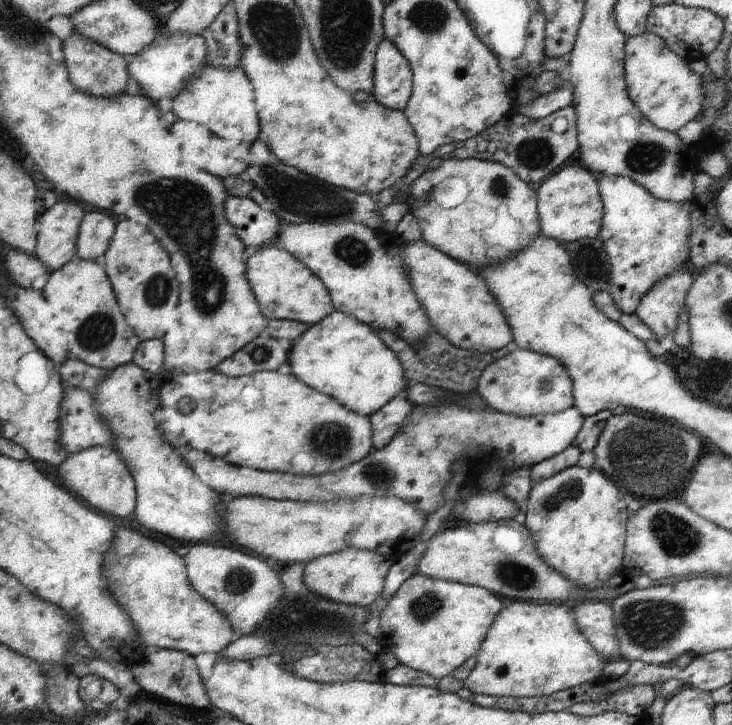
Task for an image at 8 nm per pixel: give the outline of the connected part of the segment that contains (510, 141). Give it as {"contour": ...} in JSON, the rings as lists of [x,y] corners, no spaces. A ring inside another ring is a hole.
{"contour":[[[572,105],[557,110],[540,120],[530,120],[522,114],[510,112],[496,122],[494,126],[483,130],[482,134],[477,134],[472,140],[464,142],[464,146],[461,148],[455,148],[454,152],[447,157],[456,158],[456,160],[474,159],[498,162],[498,164],[510,168],[524,182],[538,184],[550,176],[560,164],[564,164],[578,150],[577,136],[576,113]],[[557,118],[564,118],[568,124],[566,131],[560,134],[552,130],[552,123]]]}

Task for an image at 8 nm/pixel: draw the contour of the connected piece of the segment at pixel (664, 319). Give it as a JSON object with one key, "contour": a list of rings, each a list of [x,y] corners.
{"contour":[[[689,266],[676,270],[674,274],[662,278],[642,296],[635,314],[654,331],[656,341],[672,336],[678,328],[678,316],[685,306],[686,296],[693,285],[695,271]]]}

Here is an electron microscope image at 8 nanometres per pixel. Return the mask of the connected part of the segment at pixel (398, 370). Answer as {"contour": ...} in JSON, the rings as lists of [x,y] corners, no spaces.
{"contour":[[[332,311],[320,322],[311,325],[290,349],[287,358],[290,364],[292,376],[296,376],[300,382],[312,386],[314,390],[322,392],[326,396],[332,396],[340,404],[344,404],[348,410],[369,417],[378,412],[384,404],[394,400],[397,395],[404,395],[409,382],[404,378],[404,368],[398,360],[398,356],[382,342],[382,339],[366,326],[363,322],[344,314],[342,311]]]}

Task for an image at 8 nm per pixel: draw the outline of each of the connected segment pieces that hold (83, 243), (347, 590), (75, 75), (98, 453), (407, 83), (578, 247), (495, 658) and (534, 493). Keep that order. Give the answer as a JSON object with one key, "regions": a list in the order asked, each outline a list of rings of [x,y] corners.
{"regions":[[[[96,210],[85,213],[76,239],[76,255],[92,261],[98,256],[105,256],[114,236],[115,226],[112,214],[106,211]]],[[[348,548],[334,554],[318,556],[310,564],[306,564],[306,568],[303,570],[304,586],[320,598],[338,604],[346,604],[346,606],[366,608],[382,596],[384,578],[394,563],[395,561],[383,557],[382,554],[370,552],[370,550]]],[[[75,33],[64,42],[63,55],[62,62],[70,72],[70,80],[76,88],[80,88],[96,98],[114,98],[120,94],[128,94],[127,88],[131,77],[128,74],[128,66],[123,56]]],[[[100,445],[69,455],[66,462],[58,466],[58,476],[68,492],[98,508],[104,514],[116,518],[128,518],[135,512],[137,490],[126,463],[112,446]]],[[[383,39],[375,54],[375,100],[386,108],[403,112],[412,96],[413,74],[400,50]]],[[[584,238],[563,244],[570,253],[573,273],[593,293],[608,291],[610,284],[610,265],[602,245],[598,238]]],[[[514,601],[504,607],[490,624],[488,634],[482,646],[478,648],[475,656],[476,666],[464,681],[464,687],[476,695],[488,694],[488,696],[498,696],[498,698],[538,698],[584,683],[595,684],[602,681],[602,666],[606,662],[602,660],[602,655],[590,646],[590,642],[578,628],[571,612],[572,608],[566,603]]],[[[576,465],[532,485],[528,500],[524,504],[524,525],[533,534],[534,548],[538,556],[552,570],[570,578],[570,582],[576,582],[582,590],[596,590],[600,586],[606,586],[606,582],[610,582],[610,578],[614,578],[616,574],[624,573],[622,559],[626,546],[627,503],[623,488],[603,472],[593,466],[581,468]]]]}

